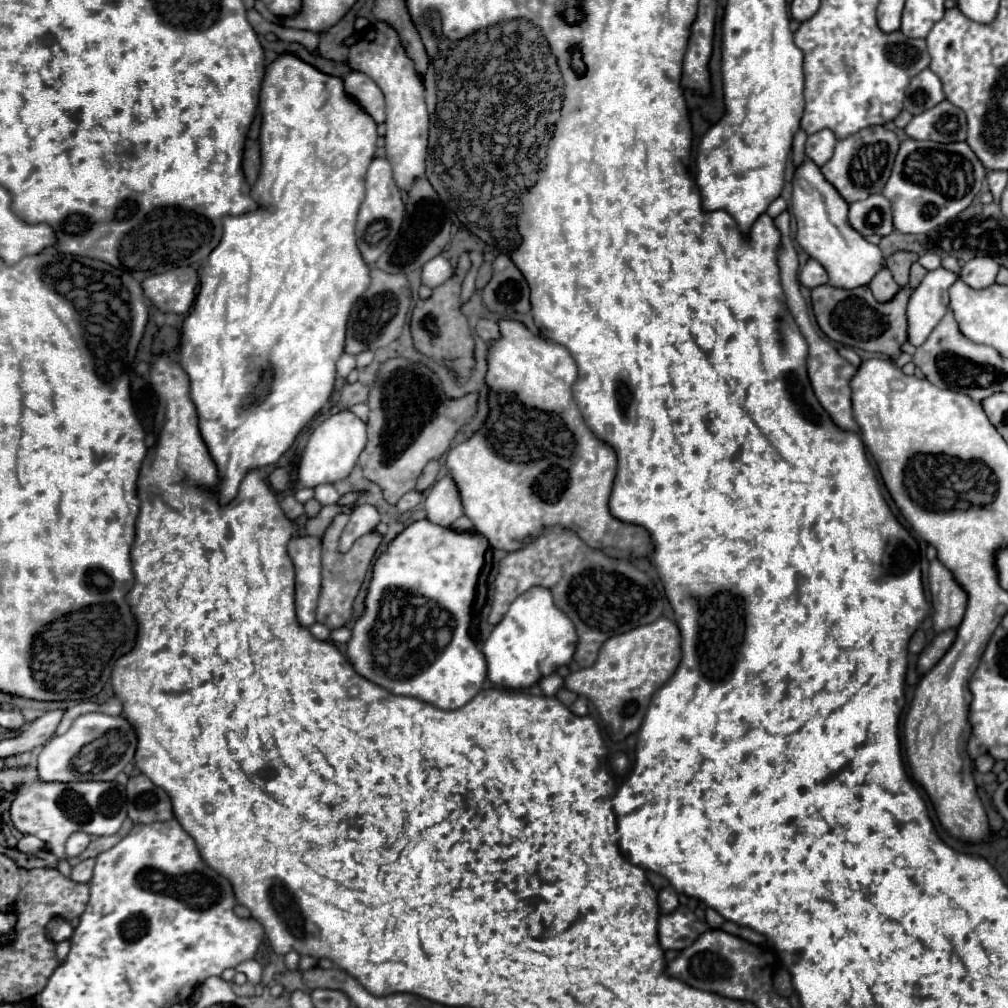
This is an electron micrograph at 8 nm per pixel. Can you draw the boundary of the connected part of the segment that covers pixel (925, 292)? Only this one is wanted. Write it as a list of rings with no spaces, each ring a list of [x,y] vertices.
[[[939,266],[937,270],[927,272],[927,276],[915,288],[907,306],[909,342],[913,346],[921,346],[945,316],[949,304],[949,288],[957,282],[957,278],[959,276],[955,272]]]

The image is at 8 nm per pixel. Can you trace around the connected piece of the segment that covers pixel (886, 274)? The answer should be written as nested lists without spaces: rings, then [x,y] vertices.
[[[881,268],[869,282],[869,290],[877,296],[877,300],[891,300],[897,294],[897,288],[899,286],[887,268]]]

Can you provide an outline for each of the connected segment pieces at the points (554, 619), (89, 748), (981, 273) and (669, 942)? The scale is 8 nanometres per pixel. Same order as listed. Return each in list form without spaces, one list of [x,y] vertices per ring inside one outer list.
[[[531,588],[521,594],[507,610],[503,620],[494,626],[490,636],[483,643],[483,654],[487,663],[487,678],[493,684],[507,688],[527,688],[537,684],[543,676],[555,672],[557,666],[567,666],[573,660],[573,648],[577,644],[577,634],[573,622],[553,604],[553,596],[547,588]]]
[[[83,714],[73,726],[61,734],[53,736],[39,754],[37,770],[39,780],[45,782],[77,782],[77,780],[115,780],[115,776],[133,762],[137,748],[135,728],[123,716],[107,714]]]
[[[973,258],[961,268],[961,280],[975,288],[987,288],[995,282],[995,276],[999,272],[999,264],[993,258]]]
[[[683,908],[659,916],[659,944],[663,950],[685,950],[707,930],[711,928],[705,922]]]

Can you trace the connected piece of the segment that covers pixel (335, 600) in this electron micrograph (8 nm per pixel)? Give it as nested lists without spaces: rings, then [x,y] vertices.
[[[339,514],[325,538],[323,538],[323,588],[321,588],[321,596],[319,596],[319,616],[317,620],[321,624],[325,624],[329,630],[335,630],[335,628],[341,628],[345,626],[349,620],[351,620],[351,614],[353,614],[353,600],[365,580],[365,574],[373,562],[373,556],[375,556],[375,550],[379,548],[379,544],[353,544],[353,548],[345,554],[339,554],[337,552],[337,542],[339,542],[339,534],[341,530],[345,528],[347,524],[347,514]]]

